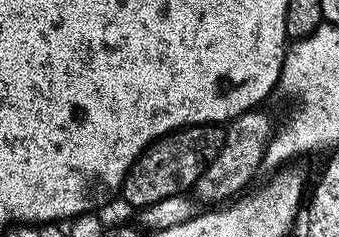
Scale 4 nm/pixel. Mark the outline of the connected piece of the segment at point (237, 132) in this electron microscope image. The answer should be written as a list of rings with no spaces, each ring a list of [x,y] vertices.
[[[261,107],[249,109],[224,126],[219,155],[211,159],[211,163],[205,168],[203,175],[199,175],[191,190],[192,196],[202,206],[217,207],[234,200],[238,194],[254,184],[253,176],[262,172],[265,149],[275,132],[275,124],[273,125],[272,119],[263,110]]]

